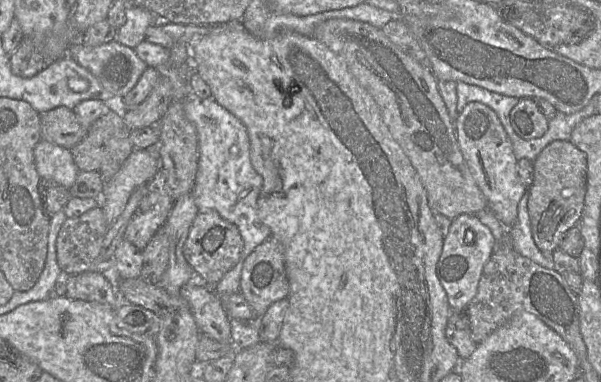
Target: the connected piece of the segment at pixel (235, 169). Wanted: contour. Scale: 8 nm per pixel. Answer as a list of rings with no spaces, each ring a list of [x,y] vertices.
[[[189,95],[183,101],[186,118],[195,126],[198,136],[199,159],[192,194],[199,213],[215,210],[225,220],[235,224],[243,238],[244,247],[238,263],[213,287],[219,296],[240,292],[241,271],[246,258],[271,237],[270,228],[258,214],[258,197],[262,177],[250,160],[250,141],[244,124],[213,97],[205,99]]]

